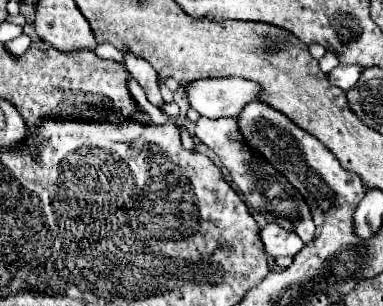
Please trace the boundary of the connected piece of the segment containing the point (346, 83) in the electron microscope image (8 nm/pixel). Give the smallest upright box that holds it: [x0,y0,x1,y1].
[328,65,364,91]

